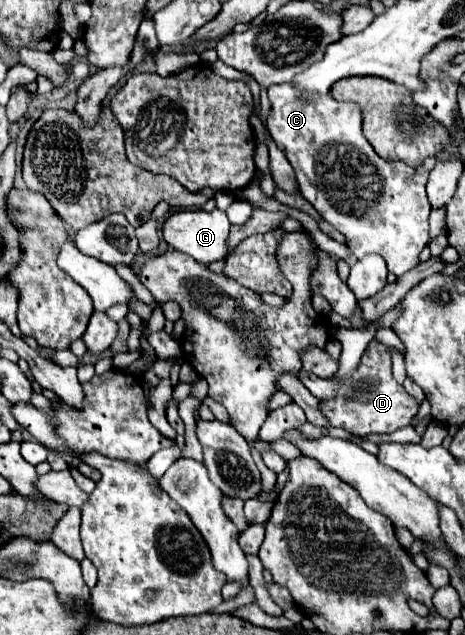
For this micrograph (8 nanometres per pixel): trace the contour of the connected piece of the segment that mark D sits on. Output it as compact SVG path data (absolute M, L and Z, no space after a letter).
M372 340L358 364L358 368L338 382L338 392L334 398L320 400L318 410L326 416L330 426L344 428L346 432L366 438L370 434L392 434L398 428L410 424L410 420L418 412L418 404L410 394L406 394L404 386L400 386L392 376L392 358L390 346L384 346L378 340Z

